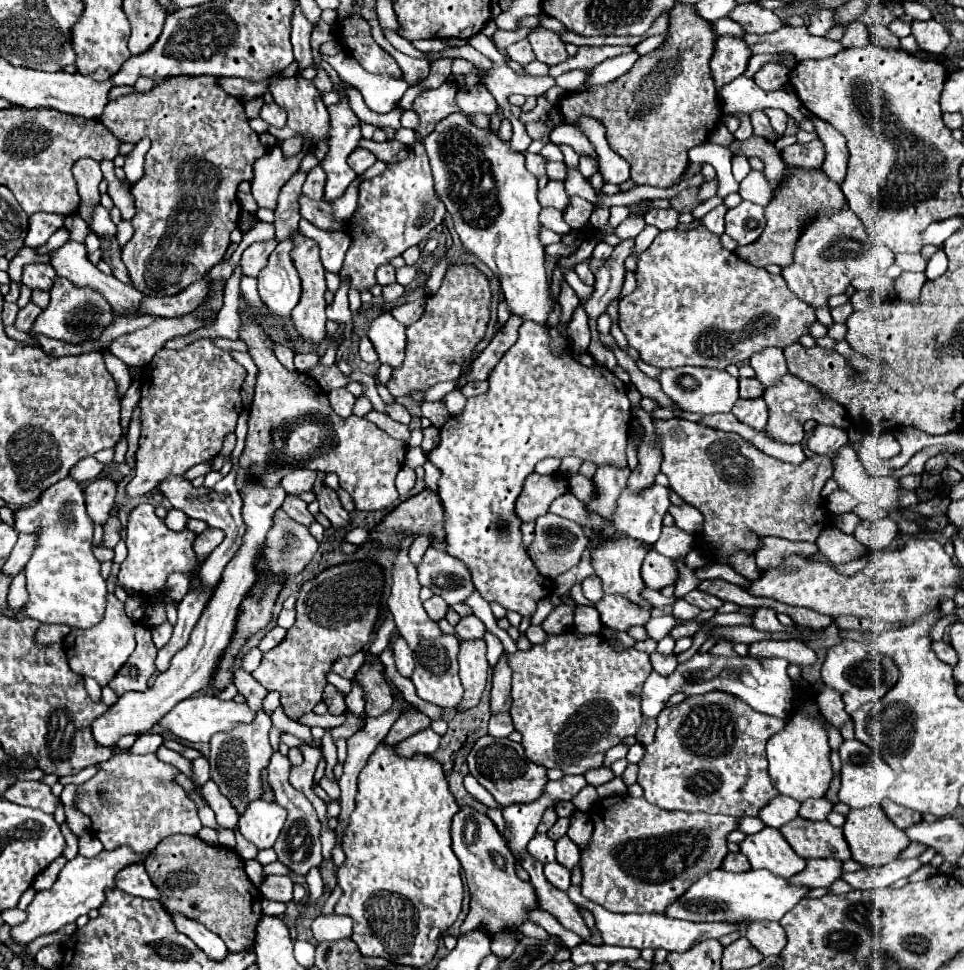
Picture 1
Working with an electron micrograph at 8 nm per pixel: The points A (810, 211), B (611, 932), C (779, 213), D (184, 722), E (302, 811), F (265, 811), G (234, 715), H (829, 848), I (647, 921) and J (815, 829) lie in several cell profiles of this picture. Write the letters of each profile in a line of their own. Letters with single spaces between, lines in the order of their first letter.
A C
B I
D G
E
F
H J

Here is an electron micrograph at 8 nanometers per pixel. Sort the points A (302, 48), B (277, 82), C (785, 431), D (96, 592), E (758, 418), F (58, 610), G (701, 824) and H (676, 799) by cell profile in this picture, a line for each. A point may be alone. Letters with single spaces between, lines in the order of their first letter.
A
B
C
D F
E
G
H

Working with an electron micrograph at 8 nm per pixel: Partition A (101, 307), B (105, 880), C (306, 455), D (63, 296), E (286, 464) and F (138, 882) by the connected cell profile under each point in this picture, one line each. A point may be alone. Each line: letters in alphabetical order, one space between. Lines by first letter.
A D
B
C E
F

